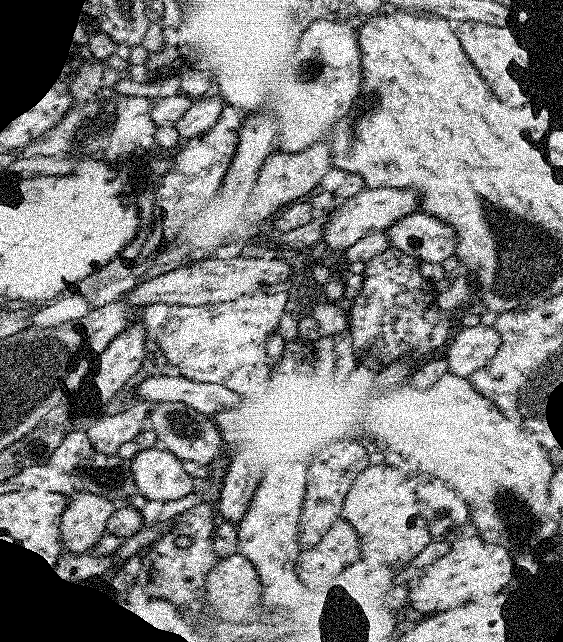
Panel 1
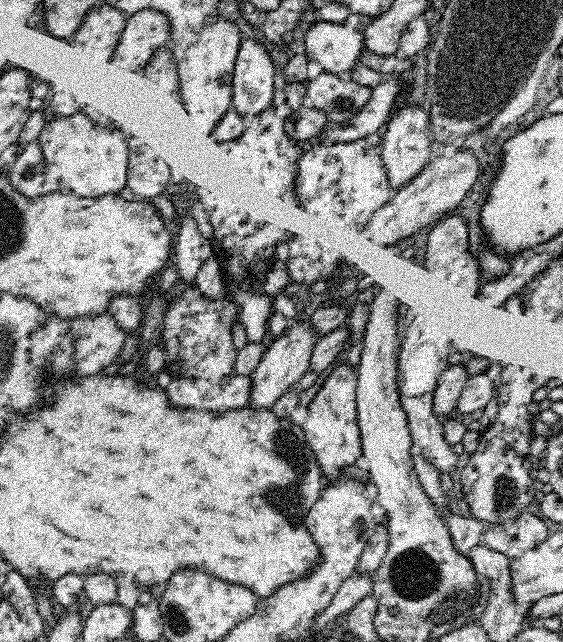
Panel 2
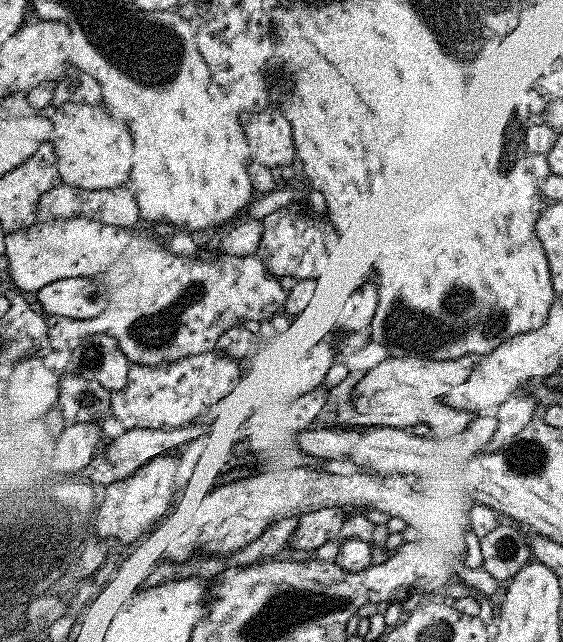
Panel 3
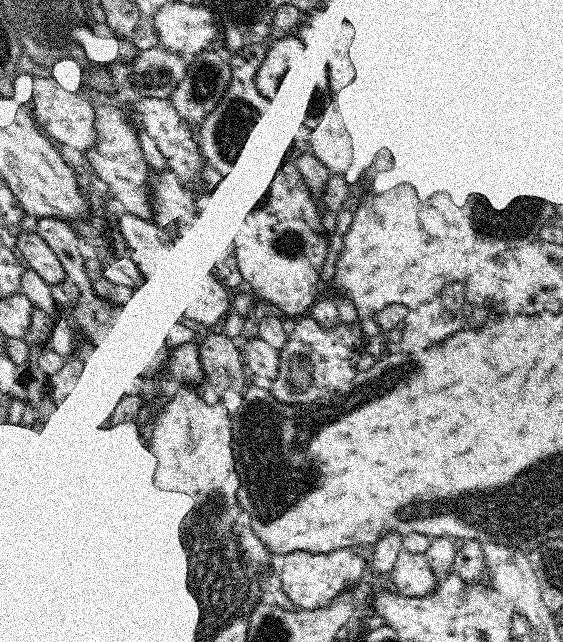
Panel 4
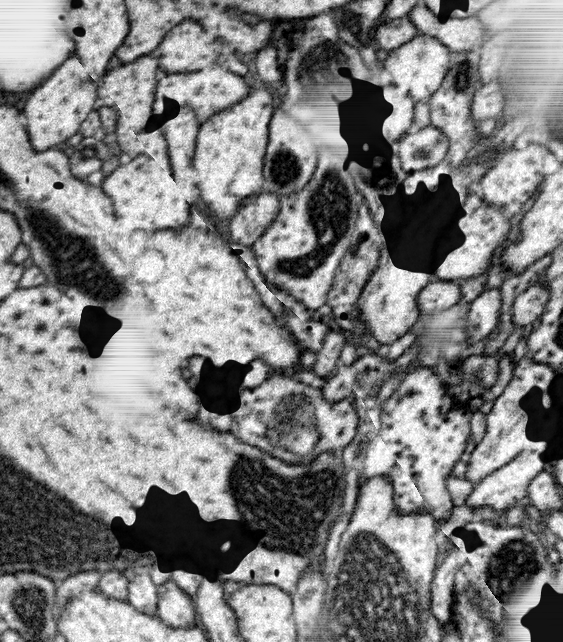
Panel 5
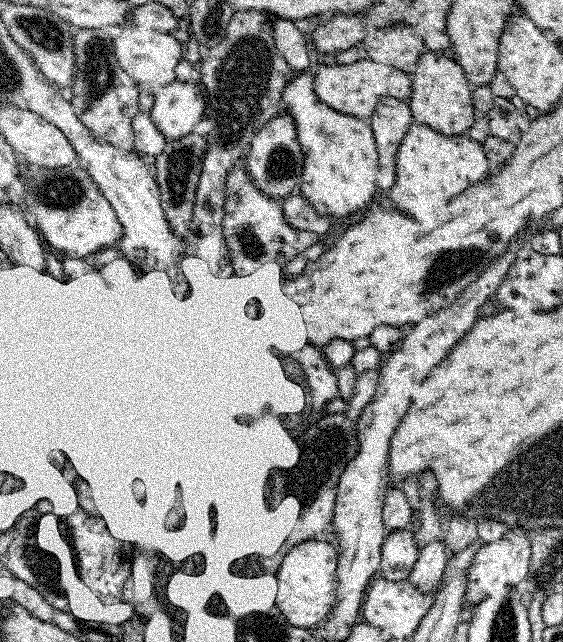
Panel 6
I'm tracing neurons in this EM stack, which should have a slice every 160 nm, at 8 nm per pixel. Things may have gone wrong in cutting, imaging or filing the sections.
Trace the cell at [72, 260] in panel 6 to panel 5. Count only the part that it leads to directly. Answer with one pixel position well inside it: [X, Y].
[484, 314]

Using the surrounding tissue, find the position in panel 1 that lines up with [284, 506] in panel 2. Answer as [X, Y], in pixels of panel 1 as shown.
[384, 105]

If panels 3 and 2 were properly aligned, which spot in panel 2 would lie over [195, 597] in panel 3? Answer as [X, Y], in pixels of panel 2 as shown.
[549, 211]

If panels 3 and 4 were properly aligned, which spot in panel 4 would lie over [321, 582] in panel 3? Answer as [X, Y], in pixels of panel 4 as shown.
[5, 280]

